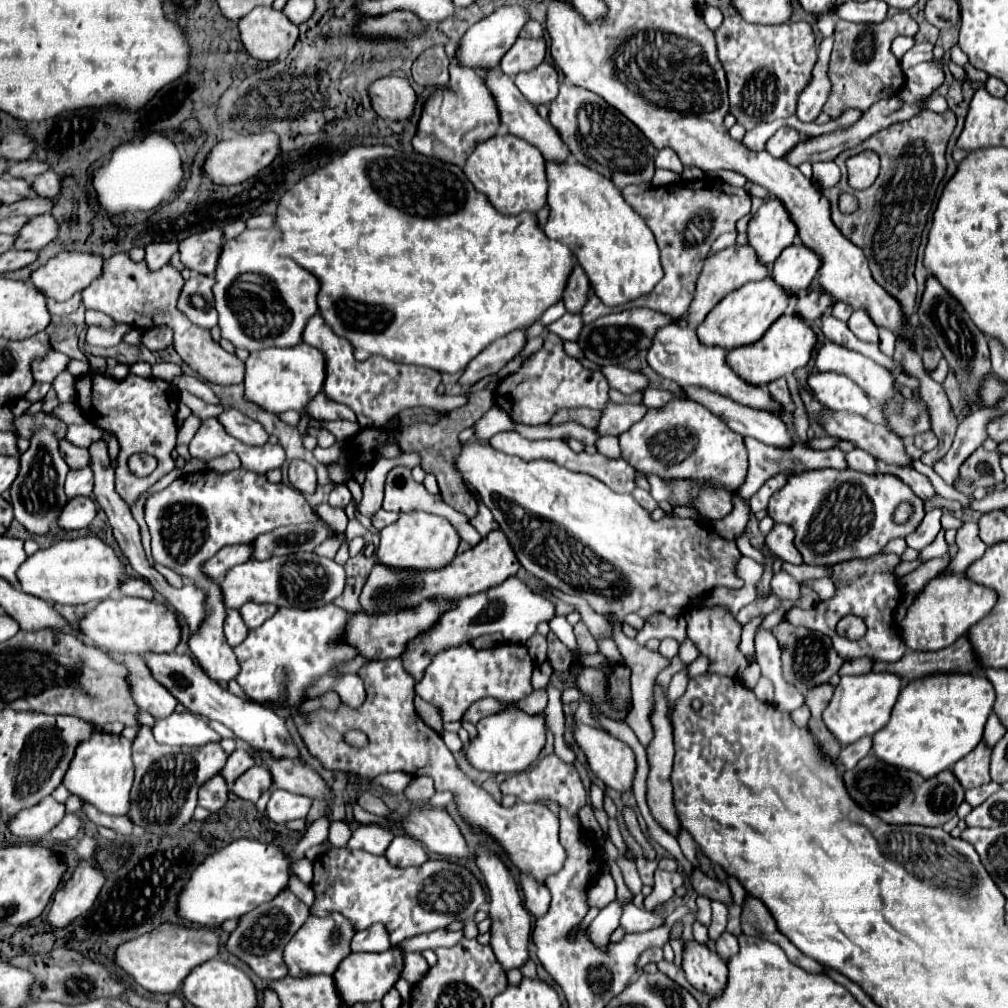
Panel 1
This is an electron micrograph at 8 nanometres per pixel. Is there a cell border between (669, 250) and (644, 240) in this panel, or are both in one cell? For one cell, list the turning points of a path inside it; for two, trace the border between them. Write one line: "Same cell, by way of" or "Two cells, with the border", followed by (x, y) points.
Two cells, with the border (654, 287), (663, 277), (660, 252), (655, 233), (646, 225), (646, 222), (638, 215), (638, 212), (632, 209), (631, 205), (628, 205)

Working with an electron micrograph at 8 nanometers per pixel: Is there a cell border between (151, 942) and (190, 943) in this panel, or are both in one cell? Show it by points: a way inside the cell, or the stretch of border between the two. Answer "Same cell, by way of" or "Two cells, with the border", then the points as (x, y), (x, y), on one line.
Same cell, by way of (188, 947)

